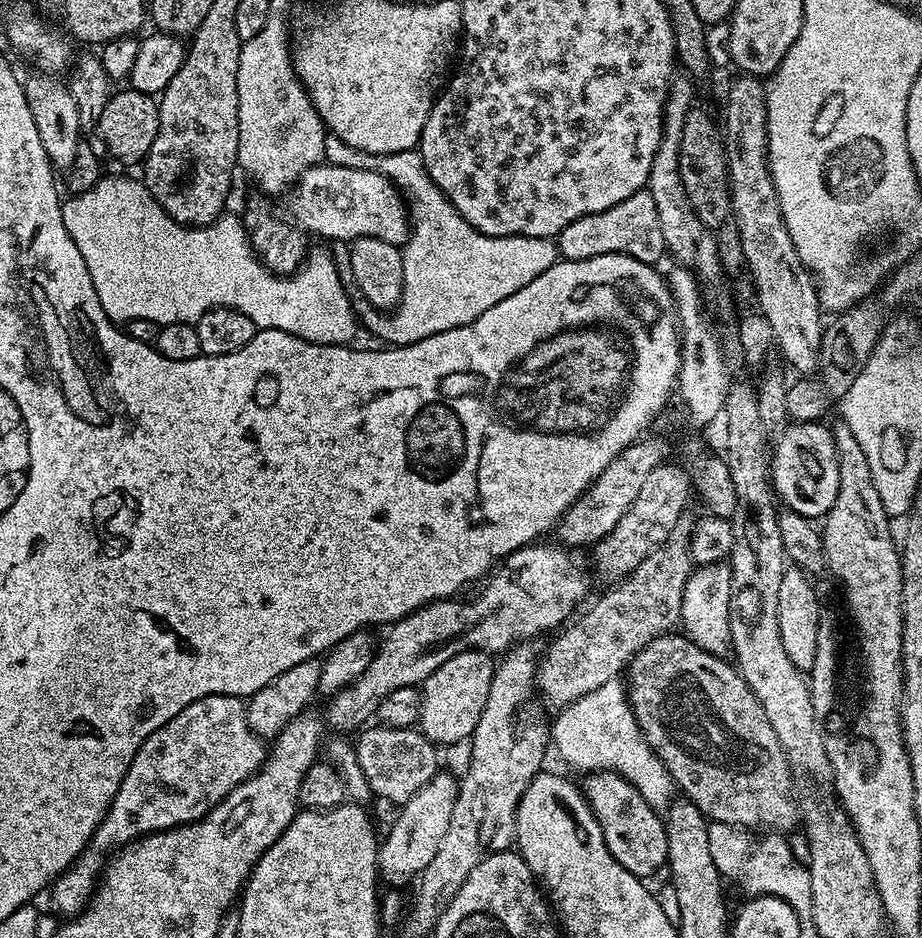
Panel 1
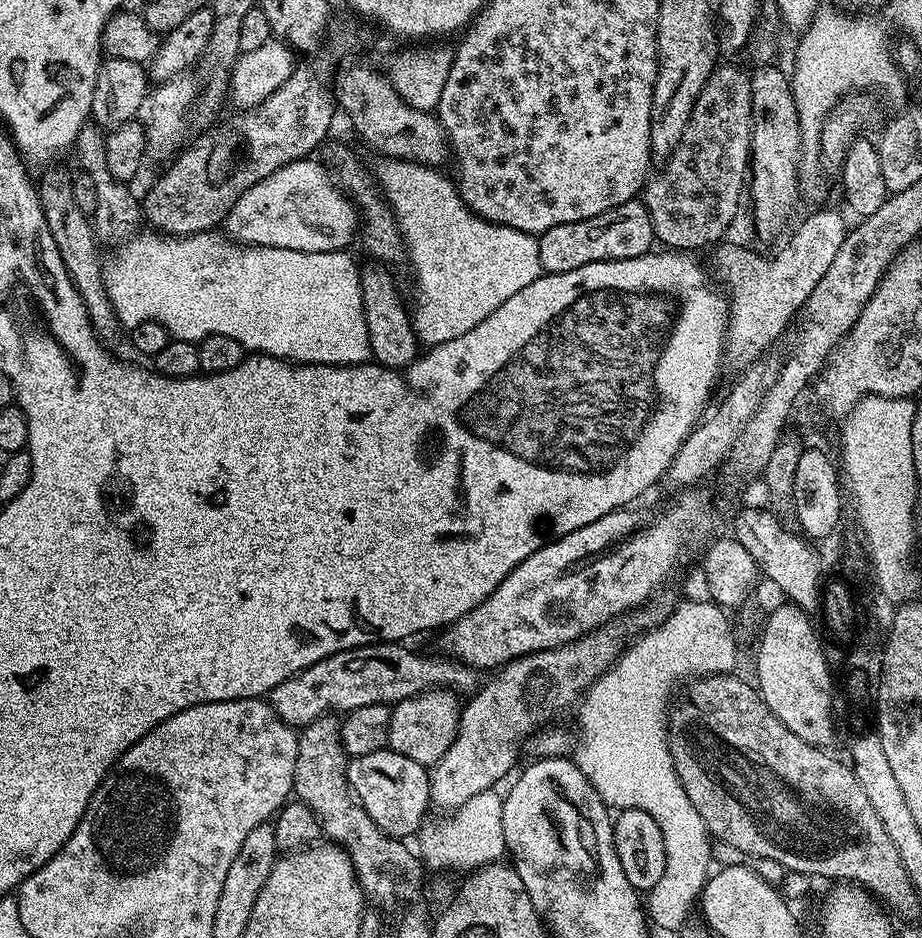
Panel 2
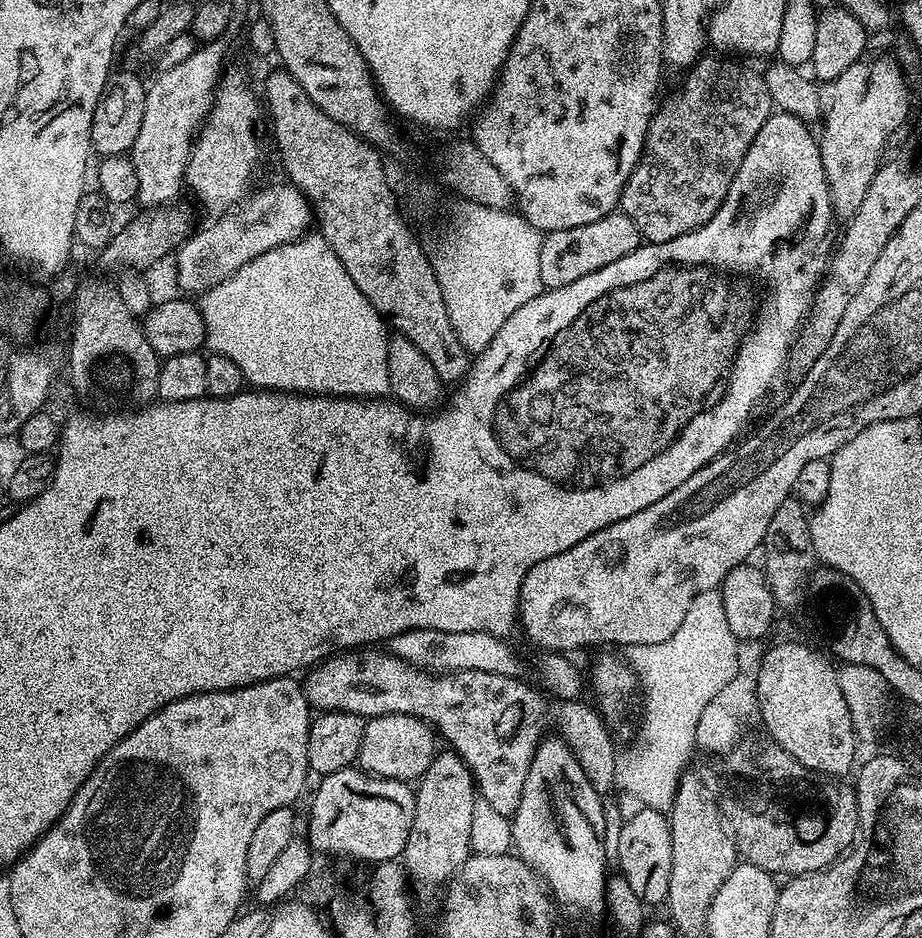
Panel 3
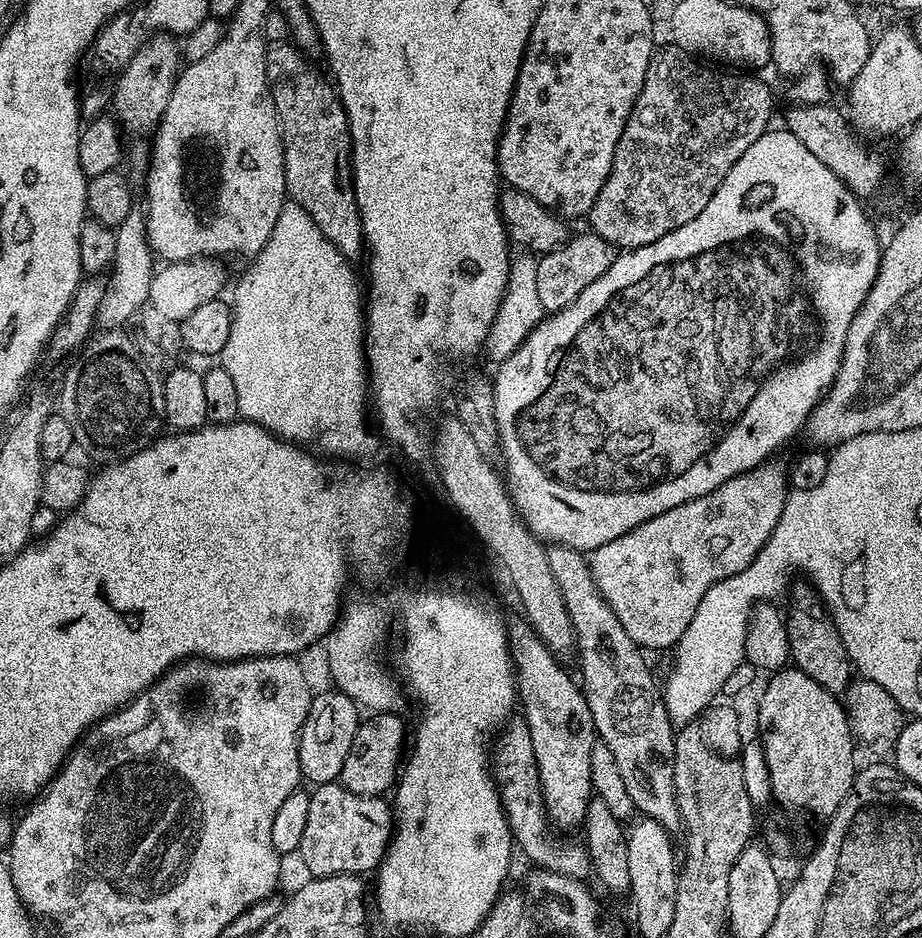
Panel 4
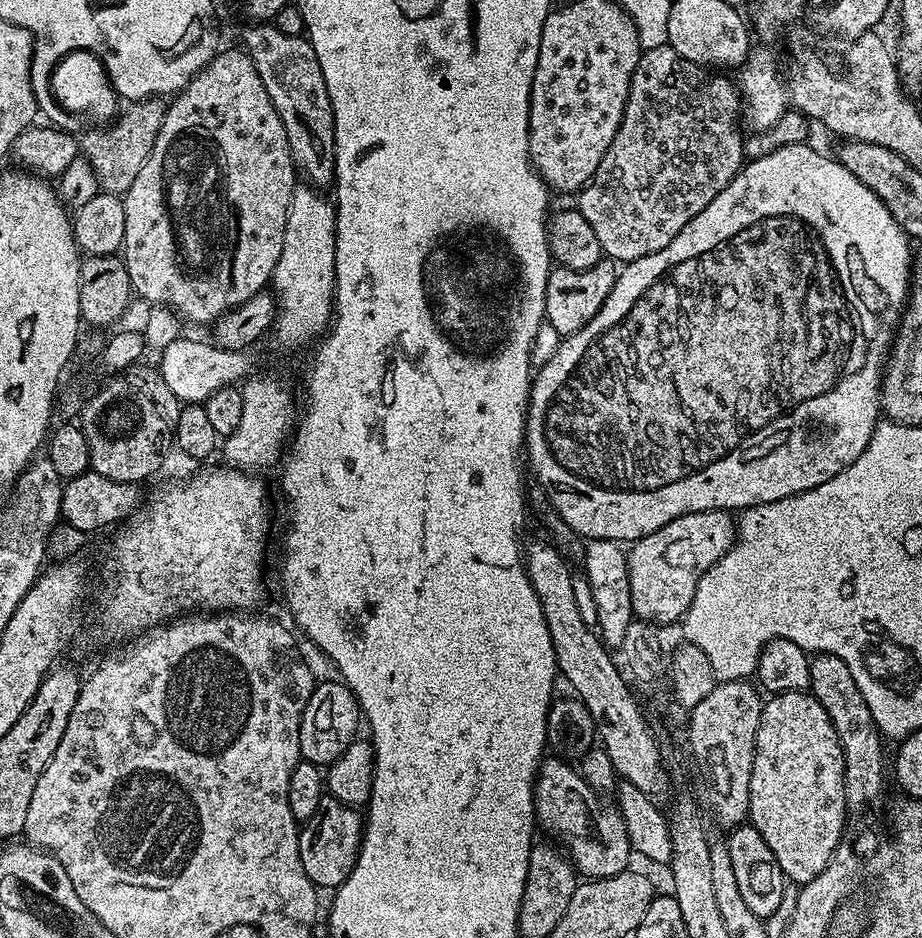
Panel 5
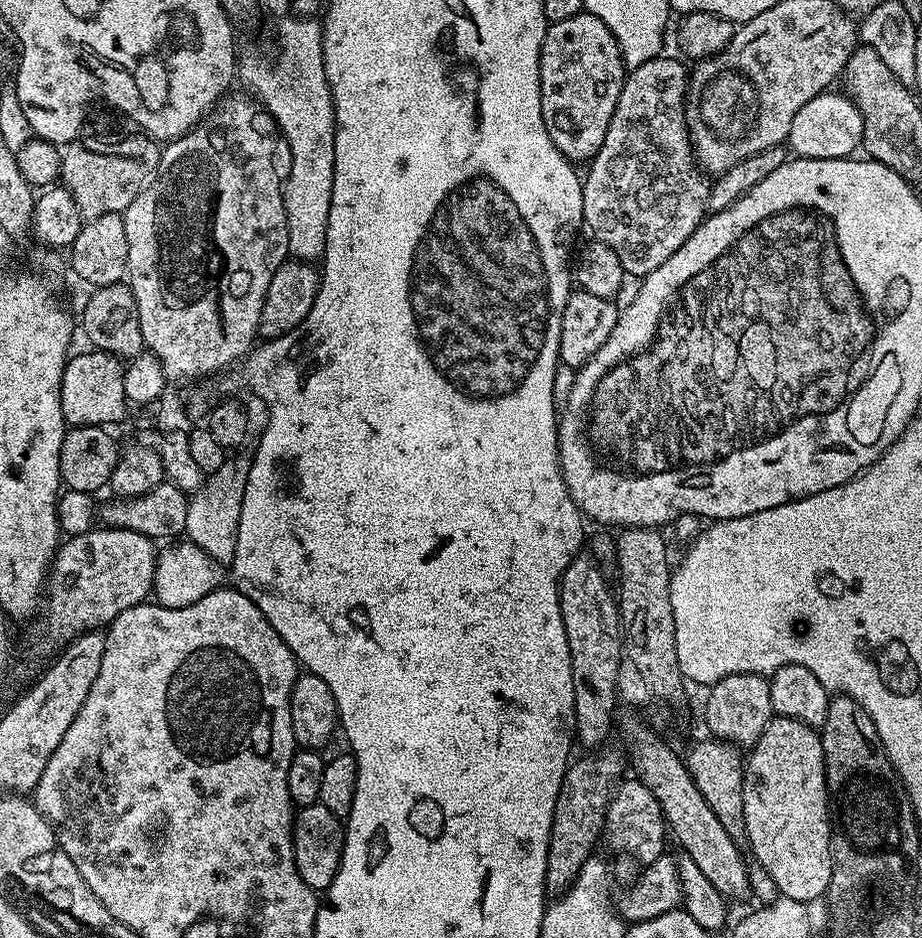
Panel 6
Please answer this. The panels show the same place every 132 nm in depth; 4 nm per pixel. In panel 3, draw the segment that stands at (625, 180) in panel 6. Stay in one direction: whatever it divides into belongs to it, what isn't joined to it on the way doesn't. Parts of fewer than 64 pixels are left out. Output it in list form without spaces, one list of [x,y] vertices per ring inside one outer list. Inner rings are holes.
[[[707,56],[697,60],[683,73],[680,89],[665,104],[663,101],[657,107],[644,139],[640,160],[620,195],[619,211],[634,222],[645,241],[654,244],[690,234],[714,218],[730,190],[730,182],[734,182],[738,174],[738,166],[742,166],[746,158],[746,150],[750,150],[754,138],[774,111],[768,87],[764,85],[764,77],[759,71],[751,72],[735,64],[736,60],[732,58],[715,60]]]

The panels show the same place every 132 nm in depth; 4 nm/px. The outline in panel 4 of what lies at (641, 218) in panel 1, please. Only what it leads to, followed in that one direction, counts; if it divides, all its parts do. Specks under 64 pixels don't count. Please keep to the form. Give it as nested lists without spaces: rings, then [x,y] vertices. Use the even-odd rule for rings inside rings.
[[[585,230],[581,236],[569,235],[567,242],[562,246],[552,252],[543,253],[537,259],[536,265],[538,302],[542,302],[545,313],[560,312],[566,306],[570,306],[570,302],[574,302],[574,298],[578,298],[578,294],[582,294],[586,286],[590,286],[590,282],[598,282],[598,278],[602,278],[602,274],[610,270],[617,255],[618,249],[615,244],[606,242],[606,238],[591,230]]]

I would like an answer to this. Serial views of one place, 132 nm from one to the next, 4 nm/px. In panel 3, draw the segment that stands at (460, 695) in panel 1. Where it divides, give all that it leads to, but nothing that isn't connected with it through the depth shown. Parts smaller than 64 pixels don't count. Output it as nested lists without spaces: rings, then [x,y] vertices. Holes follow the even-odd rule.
[[[374,716],[364,725],[358,764],[363,771],[369,772],[372,776],[416,782],[426,774],[433,758],[438,755],[436,740],[438,741],[438,736],[433,725],[421,720],[419,716]]]

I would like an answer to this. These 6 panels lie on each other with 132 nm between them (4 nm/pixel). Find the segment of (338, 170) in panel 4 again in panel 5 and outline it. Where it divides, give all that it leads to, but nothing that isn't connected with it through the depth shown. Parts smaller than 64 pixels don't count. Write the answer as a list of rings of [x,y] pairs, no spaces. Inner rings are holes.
[[[253,23],[244,32],[243,51],[254,62],[278,118],[286,130],[288,145],[292,151],[292,163],[299,175],[309,185],[324,190],[336,178],[336,143],[334,142],[334,110],[330,106],[330,94],[326,94],[326,78],[322,78],[322,66],[318,66],[318,54],[303,35],[284,34],[271,23]]]

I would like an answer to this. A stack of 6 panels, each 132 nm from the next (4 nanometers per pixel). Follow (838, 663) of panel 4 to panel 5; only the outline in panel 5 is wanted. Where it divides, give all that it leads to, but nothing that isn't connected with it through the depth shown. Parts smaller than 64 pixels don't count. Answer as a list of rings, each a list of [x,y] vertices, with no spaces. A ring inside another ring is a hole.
[[[822,652],[813,655],[808,665],[810,666],[808,688],[812,697],[822,702],[822,710],[830,714],[834,730],[838,734],[838,742],[842,746],[848,807],[852,810],[864,808],[867,804],[874,803],[884,792],[884,748],[880,745],[882,737],[870,714],[870,706],[866,706],[866,698],[862,698],[862,690],[858,690],[854,674],[850,674],[842,658]]]

